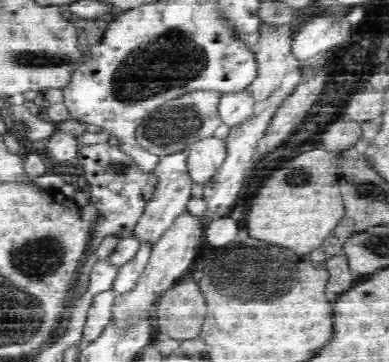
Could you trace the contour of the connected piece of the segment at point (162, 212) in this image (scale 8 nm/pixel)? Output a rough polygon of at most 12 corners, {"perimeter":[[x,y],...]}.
{"perimeter":[[185,152],[160,157],[160,186],[134,234],[153,248],[191,196]]}

